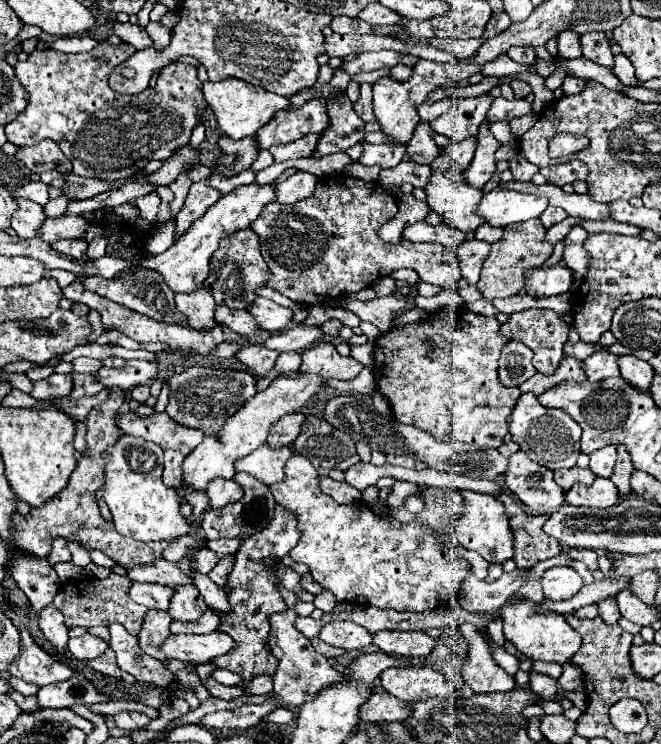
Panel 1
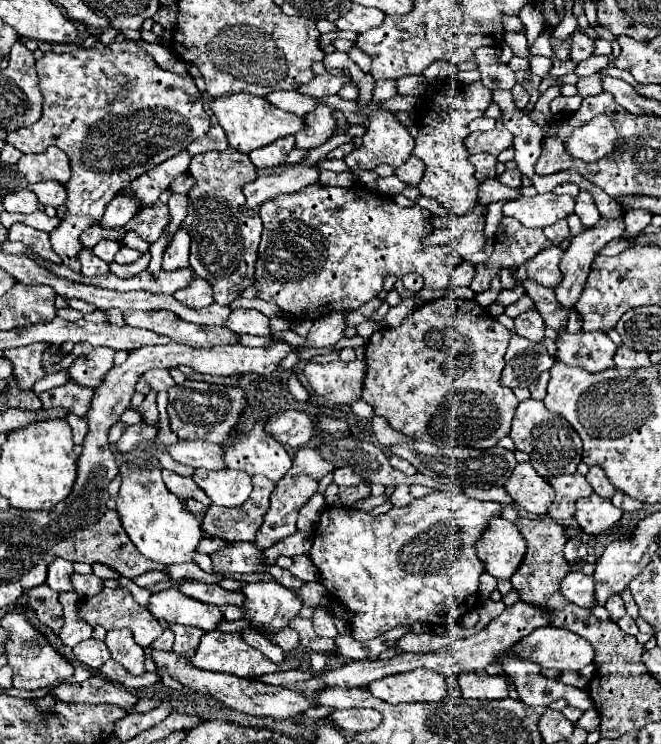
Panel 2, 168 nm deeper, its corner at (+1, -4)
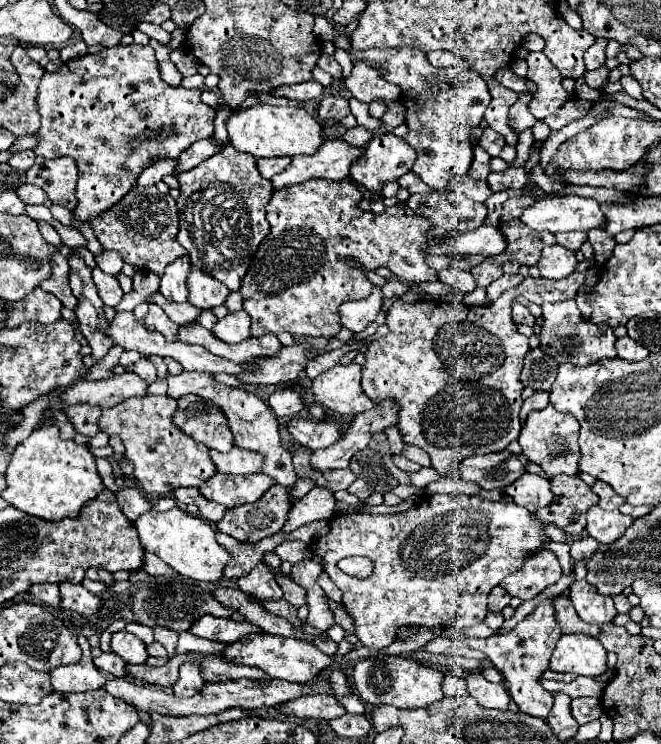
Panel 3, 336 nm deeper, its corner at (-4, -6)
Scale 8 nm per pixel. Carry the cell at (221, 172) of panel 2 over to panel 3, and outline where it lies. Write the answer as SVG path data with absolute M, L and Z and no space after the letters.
M230 144L222 152L208 158L204 164L176 174L176 180L180 182L180 196L176 200L180 214L180 232L176 240L188 250L188 256L196 268L210 276L216 276L216 280L220 280L226 288L238 290L244 272L248 270L258 250L258 244L270 232L270 224L266 222L266 204L274 192L270 180L260 176L254 156L236 152Z

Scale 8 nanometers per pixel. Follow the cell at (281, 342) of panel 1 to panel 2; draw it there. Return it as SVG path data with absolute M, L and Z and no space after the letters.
M341 312L325 314L313 322L307 334L307 348L323 348L337 344L343 336L343 330L345 330L345 322Z

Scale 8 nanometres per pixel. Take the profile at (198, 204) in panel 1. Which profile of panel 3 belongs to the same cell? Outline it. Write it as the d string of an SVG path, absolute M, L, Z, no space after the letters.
M178 258L172 264L166 266L164 276L160 278L160 292L170 302L186 302L188 290L186 290L186 276L190 272L190 260Z

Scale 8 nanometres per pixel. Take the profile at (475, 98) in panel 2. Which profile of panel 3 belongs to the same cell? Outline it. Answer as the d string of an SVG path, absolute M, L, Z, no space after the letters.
M350 48L348 56L352 58L352 62L356 60L366 62L374 70L378 70L386 82L396 84L400 88L400 102L406 108L406 126L408 126L408 134L404 136L404 140L416 150L416 162L412 166L412 172L432 190L448 192L450 180L458 174L466 174L472 164L470 130L480 124L482 114L490 104L490 92L484 78L466 66L436 68L426 60L426 54L420 52L418 48L370 48L370 50Z

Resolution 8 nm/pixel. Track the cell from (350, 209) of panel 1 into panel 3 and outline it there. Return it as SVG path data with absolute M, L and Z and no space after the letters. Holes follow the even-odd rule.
M306 180L304 184L294 184L282 190L274 190L272 200L266 206L266 220L270 222L270 234L262 240L246 276L240 284L238 292L244 302L242 308L250 314L250 338L260 338L266 332L290 332L294 338L310 336L310 338L332 338L340 332L340 304L346 300L362 300L372 292L372 282L364 276L364 270L376 270L378 266L386 266L400 280L420 284L438 280L436 272L426 266L426 254L422 248L428 246L428 228L430 222L420 216L402 216L394 218L388 214L372 214L362 212L358 202L362 200L362 192L350 180ZM340 258L354 258L362 264L362 268L350 268Z

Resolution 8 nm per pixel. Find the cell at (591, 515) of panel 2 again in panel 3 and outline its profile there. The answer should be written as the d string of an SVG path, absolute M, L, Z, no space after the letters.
M592 506L586 518L588 518L586 532L602 544L610 544L618 540L626 532L626 528L634 522L634 518L624 516L620 510L606 512L600 506Z

